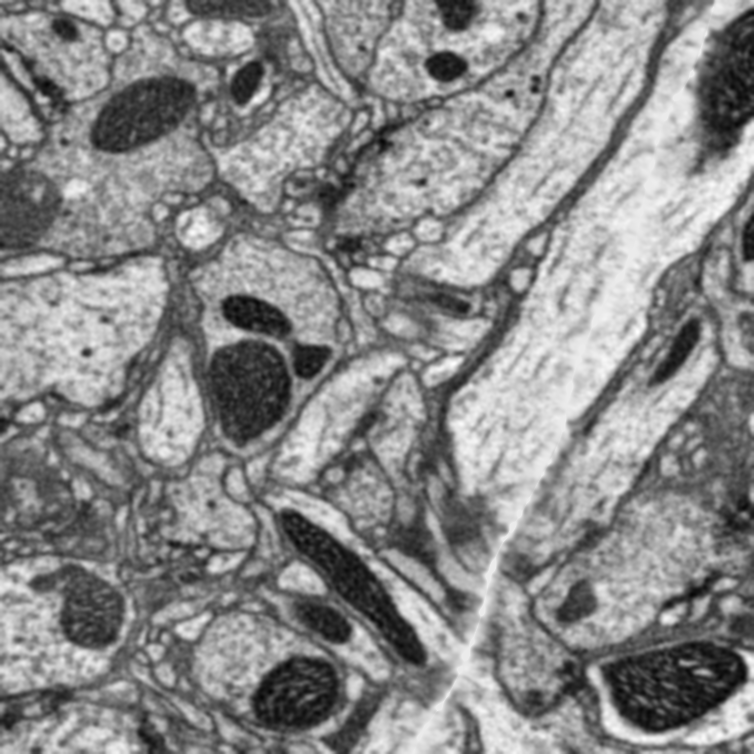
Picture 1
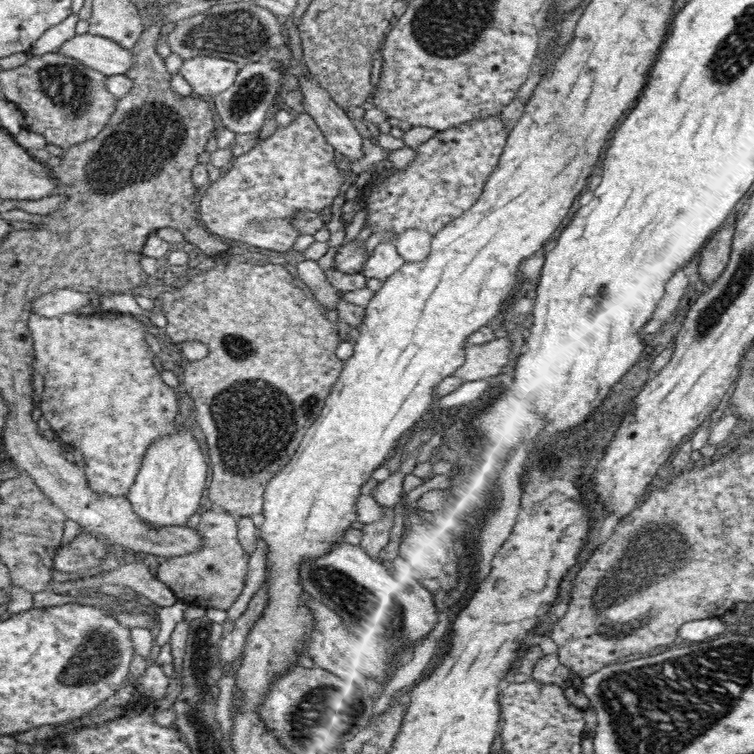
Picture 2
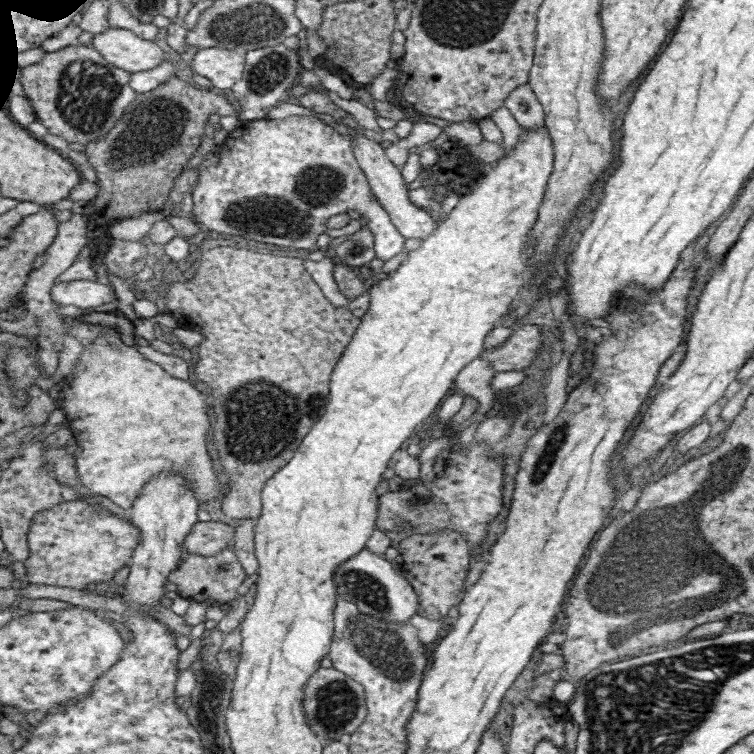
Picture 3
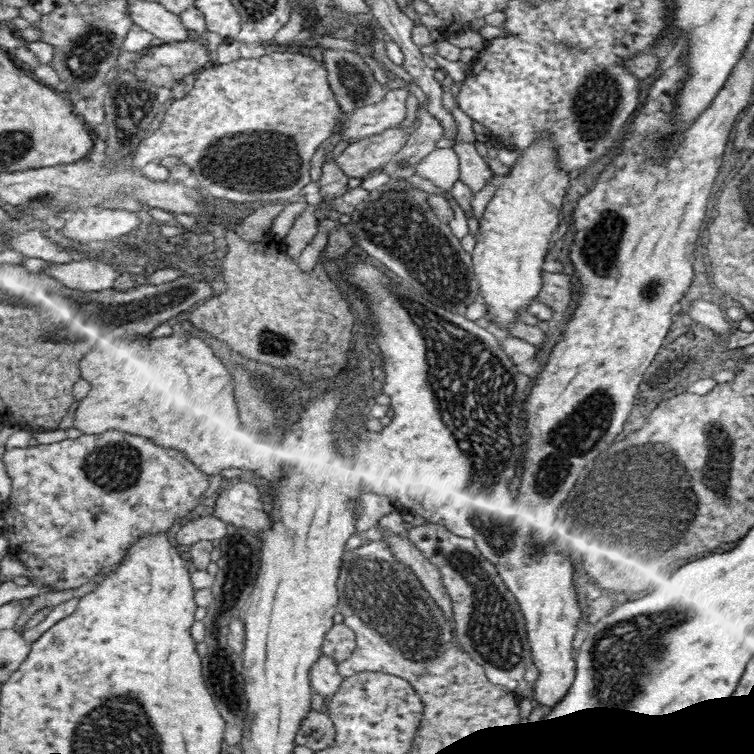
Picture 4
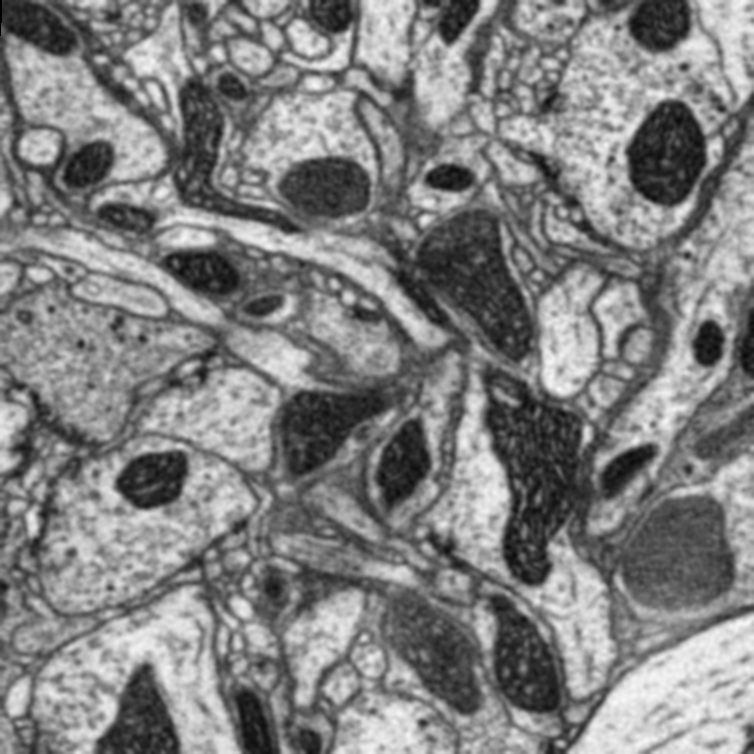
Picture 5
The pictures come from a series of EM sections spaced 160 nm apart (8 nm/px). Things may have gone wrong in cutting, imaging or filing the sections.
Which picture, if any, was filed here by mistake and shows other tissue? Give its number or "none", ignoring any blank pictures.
none

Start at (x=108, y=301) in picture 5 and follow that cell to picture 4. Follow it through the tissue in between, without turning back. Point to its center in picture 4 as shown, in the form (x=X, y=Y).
(x=85, y=276)

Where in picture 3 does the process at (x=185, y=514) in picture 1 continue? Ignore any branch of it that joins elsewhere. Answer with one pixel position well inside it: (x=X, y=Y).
(x=214, y=579)

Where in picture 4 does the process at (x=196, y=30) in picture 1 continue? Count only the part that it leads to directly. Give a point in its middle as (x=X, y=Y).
(x=221, y=18)

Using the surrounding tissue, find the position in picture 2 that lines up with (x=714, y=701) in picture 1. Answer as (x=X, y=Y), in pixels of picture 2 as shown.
(x=730, y=717)

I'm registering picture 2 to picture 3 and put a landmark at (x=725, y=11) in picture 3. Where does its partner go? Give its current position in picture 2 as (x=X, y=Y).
(x=721, y=17)

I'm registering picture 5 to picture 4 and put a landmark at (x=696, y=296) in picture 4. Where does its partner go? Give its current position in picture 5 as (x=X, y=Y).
(x=753, y=353)

